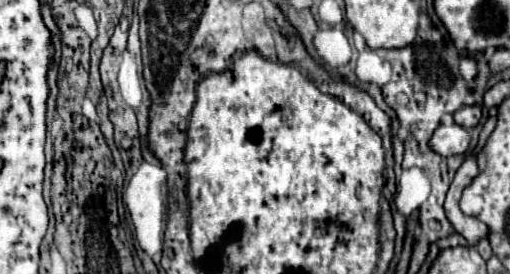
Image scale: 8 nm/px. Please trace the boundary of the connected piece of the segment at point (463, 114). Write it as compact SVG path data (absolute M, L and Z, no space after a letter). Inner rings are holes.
M471 105L471 107L461 107L453 117L455 117L455 121L459 125L463 125L467 129L473 129L481 121L483 113L481 113L481 107L479 105Z

